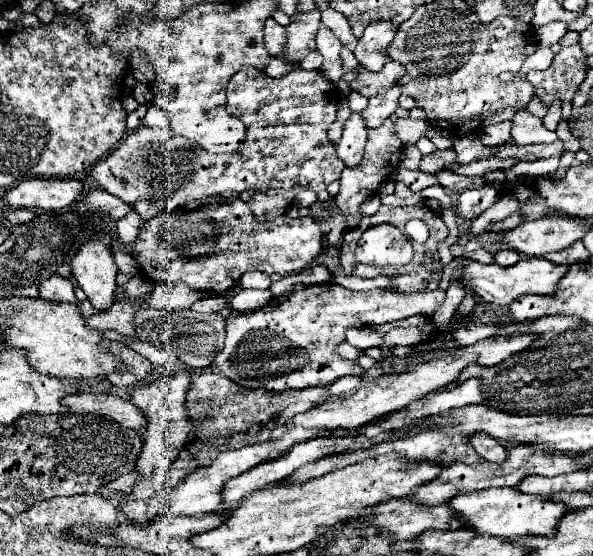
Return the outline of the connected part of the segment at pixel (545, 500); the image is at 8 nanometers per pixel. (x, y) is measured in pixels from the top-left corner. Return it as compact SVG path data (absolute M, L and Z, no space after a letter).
M503 487L503 489L483 489L467 495L457 495L449 501L449 507L463 517L473 531L489 533L503 539L517 539L523 535L555 535L555 527L559 527L559 519L567 515L569 507L565 503L555 503L551 497L545 495L525 495L517 487Z

